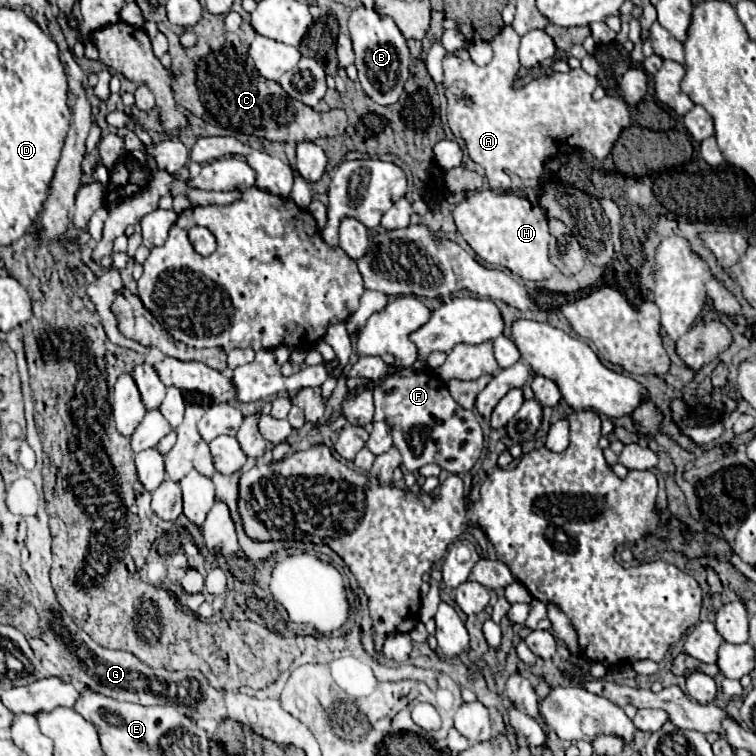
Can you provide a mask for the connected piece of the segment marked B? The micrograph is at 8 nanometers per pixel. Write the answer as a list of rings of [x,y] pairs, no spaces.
[[[358,7],[352,11],[348,27],[354,43],[354,53],[356,53],[358,79],[364,93],[378,105],[394,105],[394,101],[398,101],[398,97],[402,95],[404,83],[410,75],[408,71],[410,53],[406,47],[406,39],[402,37],[400,29],[390,17],[380,17],[376,11],[364,9],[364,7]]]

